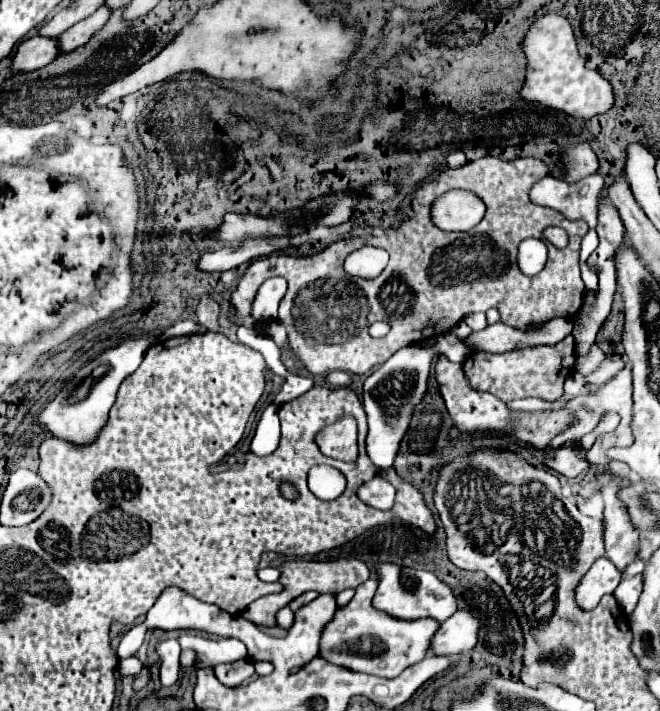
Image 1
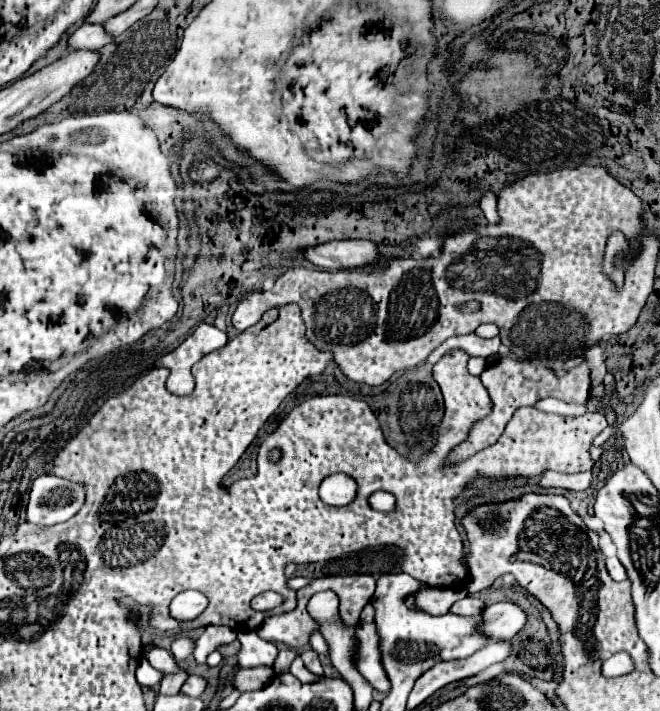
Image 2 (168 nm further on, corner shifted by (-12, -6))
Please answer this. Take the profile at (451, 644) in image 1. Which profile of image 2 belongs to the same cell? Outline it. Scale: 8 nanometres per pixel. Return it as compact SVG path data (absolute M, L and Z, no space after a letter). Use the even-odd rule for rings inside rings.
M500 601L484 609L484 633L490 639L512 639L528 623L528 613L512 601Z

